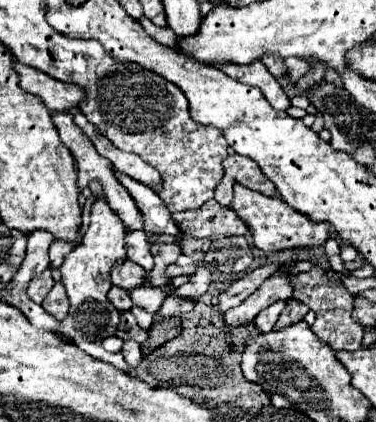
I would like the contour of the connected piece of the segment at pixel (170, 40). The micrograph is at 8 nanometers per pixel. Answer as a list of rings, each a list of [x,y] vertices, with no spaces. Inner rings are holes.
[[[141,17],[139,19],[139,23],[141,23],[141,27],[155,39],[155,41],[159,41],[161,45],[167,45],[167,47],[173,47],[173,49],[177,49],[177,35],[169,29],[169,27],[157,27],[157,25],[153,25],[151,21],[147,21],[147,17]]]

